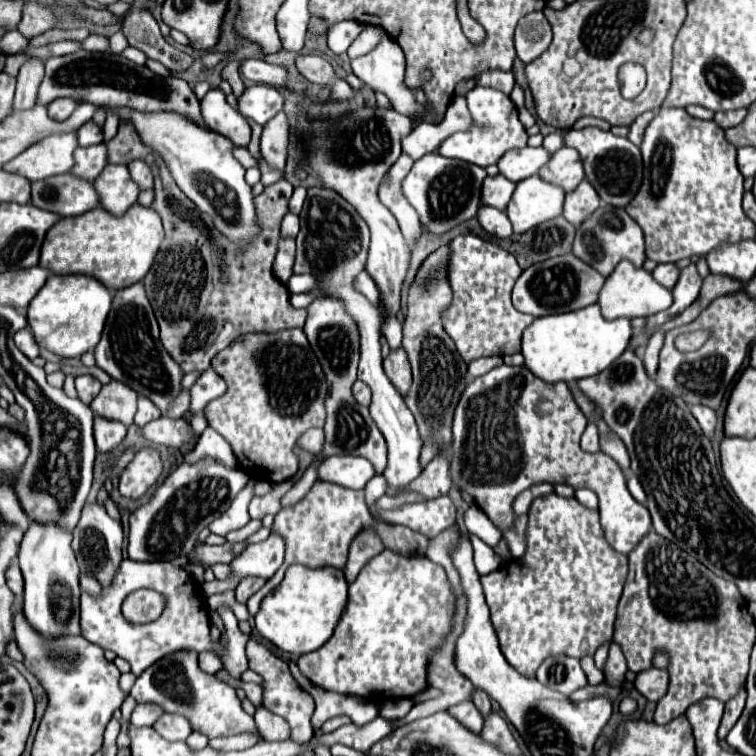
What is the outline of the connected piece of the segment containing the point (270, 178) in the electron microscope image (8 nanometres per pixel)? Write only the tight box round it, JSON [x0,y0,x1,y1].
[260,162,283,186]

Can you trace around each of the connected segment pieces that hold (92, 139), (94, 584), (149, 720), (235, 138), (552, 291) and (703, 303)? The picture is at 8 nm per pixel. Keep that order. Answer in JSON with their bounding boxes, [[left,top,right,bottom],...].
[[78,120,104,146],[80,574,100,594],[132,704,164,726],[202,88,248,146],[512,254,606,318],[700,274,742,310]]

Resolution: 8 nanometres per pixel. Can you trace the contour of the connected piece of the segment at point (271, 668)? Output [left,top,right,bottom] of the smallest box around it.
[246,640,315,744]

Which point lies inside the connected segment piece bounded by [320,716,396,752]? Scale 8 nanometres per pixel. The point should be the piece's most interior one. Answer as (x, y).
(362, 738)

